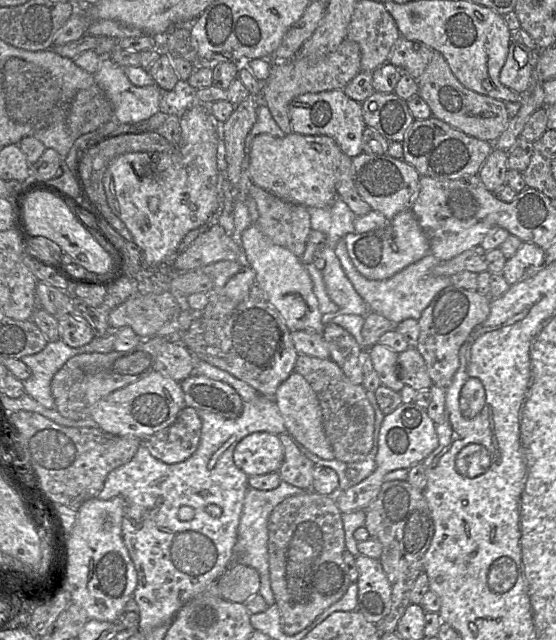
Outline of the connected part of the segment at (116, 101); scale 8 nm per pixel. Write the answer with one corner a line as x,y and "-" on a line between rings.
102,57
99,68
94,74
95,82
113,107
114,119
120,124
134,124
149,119
157,112
180,117
188,109
199,105
197,89
188,81
180,80
170,91
163,91
155,84
139,87
131,83
127,75
111,57

